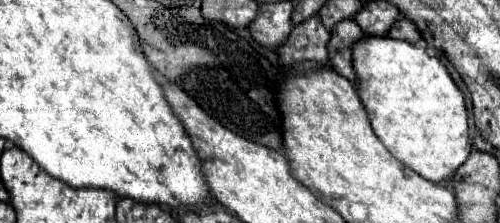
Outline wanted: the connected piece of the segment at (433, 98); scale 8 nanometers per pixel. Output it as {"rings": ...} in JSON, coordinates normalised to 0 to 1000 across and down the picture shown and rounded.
{"rings":[[[772,157],[724,166],[704,220],[704,291],[712,318],[716,426],[736,498],[752,614],[796,722],[832,767],[840,794],[868,821],[896,812],[940,695],[944,641],[936,623],[936,507],[928,489],[924,408],[908,381],[892,300],[872,256],[860,256],[848,220],[836,220],[812,184],[780,175]]]}

